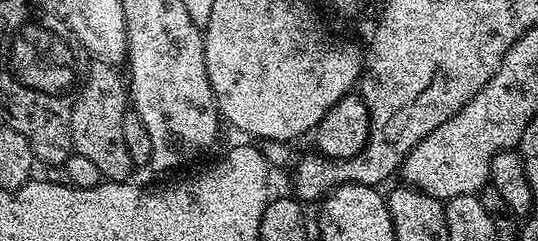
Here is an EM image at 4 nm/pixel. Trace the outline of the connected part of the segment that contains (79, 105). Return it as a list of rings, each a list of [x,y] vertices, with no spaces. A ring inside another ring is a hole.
[[[93,59],[88,77],[83,77],[79,85],[80,97],[75,97],[70,118],[72,146],[75,155],[90,158],[98,166],[101,177],[108,182],[124,182],[134,171],[130,150],[126,150],[126,141],[122,139],[122,118],[130,108],[130,93],[126,80],[120,76],[113,65],[104,60]]]

